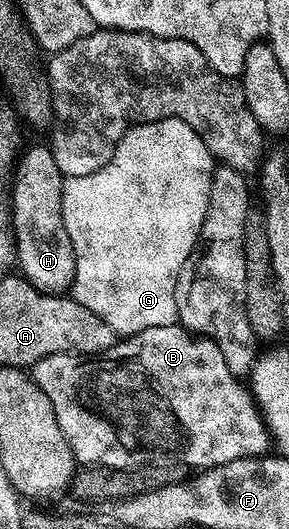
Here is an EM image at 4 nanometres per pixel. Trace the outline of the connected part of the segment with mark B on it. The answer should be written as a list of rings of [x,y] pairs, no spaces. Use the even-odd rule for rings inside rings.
[[[161,325],[139,331],[136,335],[120,338],[108,351],[104,351],[98,357],[50,355],[35,363],[33,378],[41,393],[49,397],[49,405],[53,405],[53,413],[57,413],[57,425],[61,425],[61,433],[65,433],[76,460],[88,467],[110,467],[116,471],[126,471],[142,469],[148,465],[184,463],[189,469],[206,469],[238,459],[262,457],[268,454],[270,447],[267,446],[273,443],[273,436],[250,386],[229,369],[229,365],[225,363],[225,353],[221,353],[219,346],[211,339],[192,333],[182,325]]]

